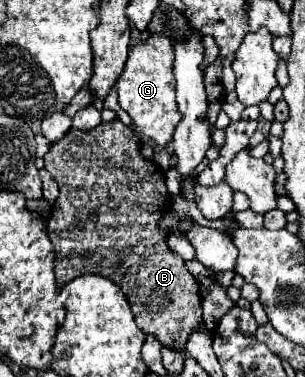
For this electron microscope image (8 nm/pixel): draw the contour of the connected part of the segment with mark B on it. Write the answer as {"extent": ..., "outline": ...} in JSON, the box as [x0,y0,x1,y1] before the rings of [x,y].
{"extent":[45,118,203,352],"outline":[[[119,118],[101,122],[97,128],[87,132],[71,130],[65,138],[51,144],[51,150],[45,156],[45,168],[61,190],[59,198],[51,206],[51,218],[47,222],[47,232],[57,252],[55,276],[59,286],[85,274],[113,280],[127,296],[137,326],[145,334],[153,334],[161,346],[185,352],[189,336],[203,328],[201,286],[185,268],[185,260],[167,246],[169,232],[159,228],[165,210],[171,206],[171,194],[165,186],[163,170],[153,160],[143,158],[141,148],[143,140]]]}

